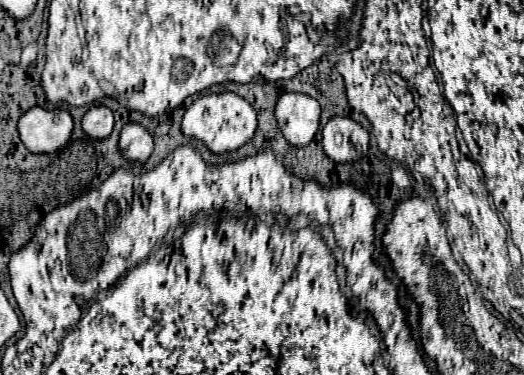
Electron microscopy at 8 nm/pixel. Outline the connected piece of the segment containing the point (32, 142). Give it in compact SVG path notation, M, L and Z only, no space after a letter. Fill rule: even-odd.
M36 105L20 117L18 133L32 153L54 153L70 139L72 117L68 111L46 111Z

